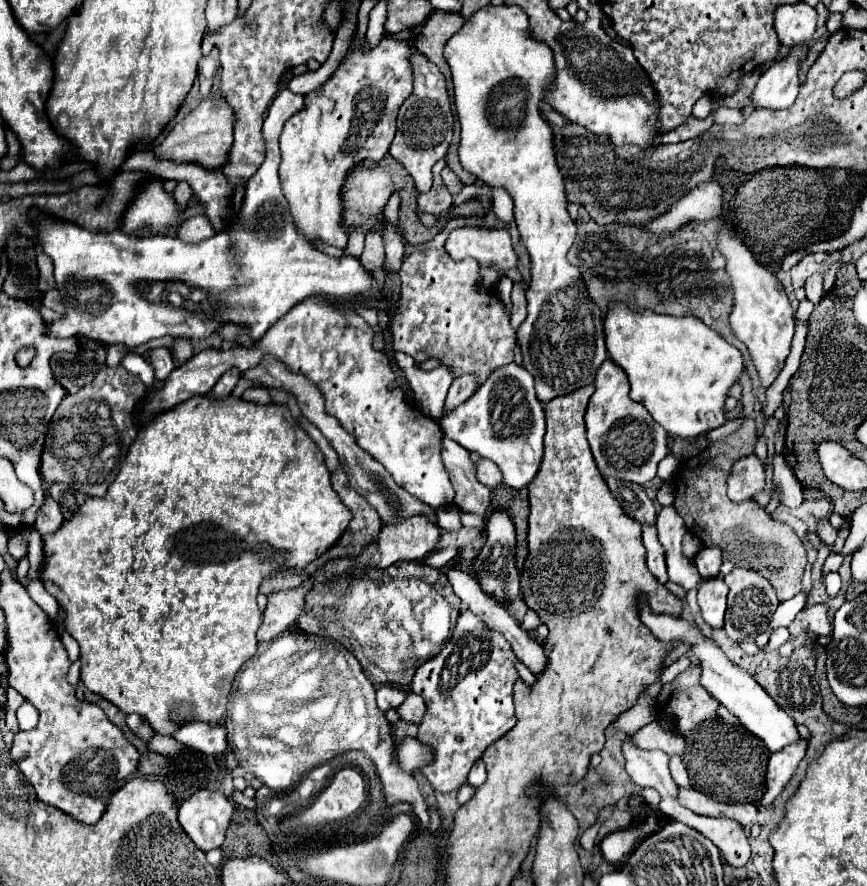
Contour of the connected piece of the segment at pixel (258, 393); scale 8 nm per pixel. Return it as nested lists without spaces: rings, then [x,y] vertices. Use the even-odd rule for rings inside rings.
[[[247,389],[245,401],[249,401],[249,403],[273,403],[267,389]]]

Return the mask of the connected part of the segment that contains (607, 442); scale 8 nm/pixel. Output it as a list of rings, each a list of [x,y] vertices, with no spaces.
[[[609,359],[597,371],[595,393],[589,399],[585,423],[587,439],[603,477],[613,475],[617,479],[643,485],[655,477],[659,461],[669,455],[667,431],[651,419],[649,411],[641,403],[629,399],[627,375]]]

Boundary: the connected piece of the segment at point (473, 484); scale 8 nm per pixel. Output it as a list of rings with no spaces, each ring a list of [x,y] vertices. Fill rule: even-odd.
[[[443,439],[443,463],[449,471],[453,489],[455,489],[455,505],[461,511],[475,513],[485,517],[491,507],[491,489],[481,485],[475,477],[475,465],[469,459],[469,451],[455,443],[453,439]]]

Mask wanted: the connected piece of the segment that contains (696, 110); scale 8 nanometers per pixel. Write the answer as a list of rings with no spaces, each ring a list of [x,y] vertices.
[[[705,95],[705,97],[701,97],[701,99],[695,103],[691,115],[693,115],[695,119],[705,119],[709,113],[711,113],[711,97]]]

